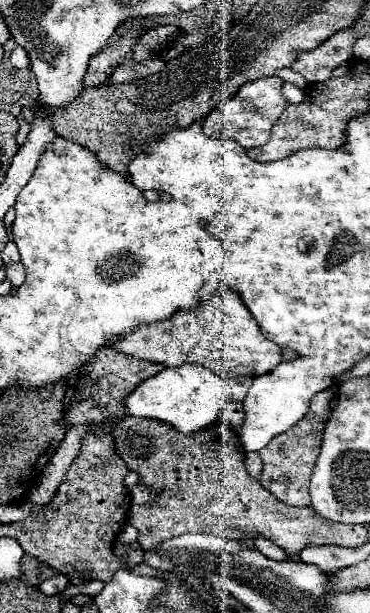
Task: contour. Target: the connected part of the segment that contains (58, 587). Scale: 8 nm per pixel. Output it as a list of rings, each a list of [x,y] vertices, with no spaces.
[[[55,575],[55,577],[47,579],[47,581],[43,581],[39,589],[41,589],[45,595],[57,595],[57,593],[61,593],[63,589],[67,589],[67,585],[69,585],[69,579],[67,579],[65,575]]]

